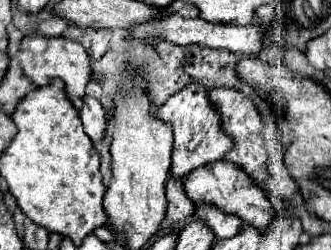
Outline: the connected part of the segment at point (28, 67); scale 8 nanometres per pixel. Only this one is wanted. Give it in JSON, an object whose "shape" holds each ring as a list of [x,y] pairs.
{"shape":[[[24,37],[20,41],[20,49],[16,53],[16,59],[20,61],[20,67],[24,71],[26,77],[30,77],[38,87],[50,83],[52,79],[62,79],[66,83],[66,95],[70,101],[82,101],[84,97],[84,87],[88,85],[88,81],[92,79],[92,67],[90,67],[90,59],[86,57],[84,47],[80,47],[80,43],[74,43],[70,39],[64,37],[50,37],[46,39],[46,49],[44,53],[32,53],[26,45],[28,37]]]}

